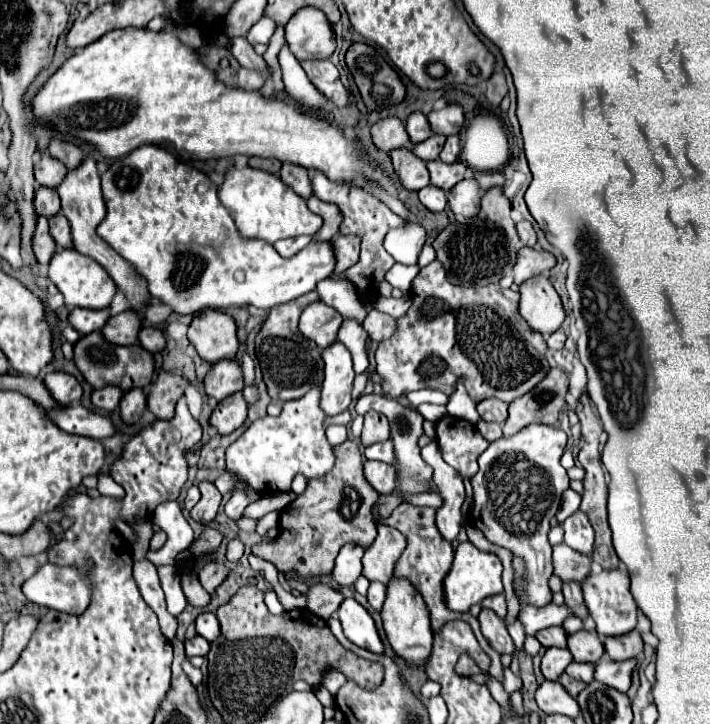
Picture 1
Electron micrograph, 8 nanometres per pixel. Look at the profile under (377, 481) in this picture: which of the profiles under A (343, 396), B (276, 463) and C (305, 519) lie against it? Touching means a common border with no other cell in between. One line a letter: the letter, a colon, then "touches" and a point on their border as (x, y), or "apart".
A: apart
B: apart
C: touches (368, 481)

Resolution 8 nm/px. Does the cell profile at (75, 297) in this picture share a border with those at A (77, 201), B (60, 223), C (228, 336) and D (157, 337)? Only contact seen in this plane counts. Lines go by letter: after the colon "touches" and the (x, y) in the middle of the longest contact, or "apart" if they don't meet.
A: touches (99, 263)
B: touches (65, 248)
C: apart
D: apart

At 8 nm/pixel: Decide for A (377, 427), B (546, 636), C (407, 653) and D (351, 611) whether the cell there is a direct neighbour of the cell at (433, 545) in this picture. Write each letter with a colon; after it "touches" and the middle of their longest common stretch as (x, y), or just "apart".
A: apart
B: apart
C: touches (419, 597)
D: apart

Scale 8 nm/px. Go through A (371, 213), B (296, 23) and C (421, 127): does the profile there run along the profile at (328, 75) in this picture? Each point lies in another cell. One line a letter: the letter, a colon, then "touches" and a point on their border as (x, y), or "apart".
A: apart
B: touches (314, 59)
C: apart

